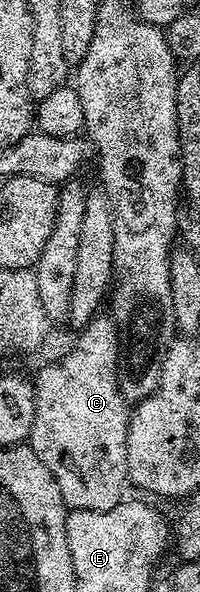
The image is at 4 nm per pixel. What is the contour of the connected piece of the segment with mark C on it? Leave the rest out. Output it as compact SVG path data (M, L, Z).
M95 315L79 333L82 334L75 339L70 353L48 362L38 377L33 378L34 422L28 444L40 463L52 471L67 510L108 511L123 501L125 493L122 492L128 489L126 440L130 434L130 413L128 402L118 386L118 328L113 317Z

